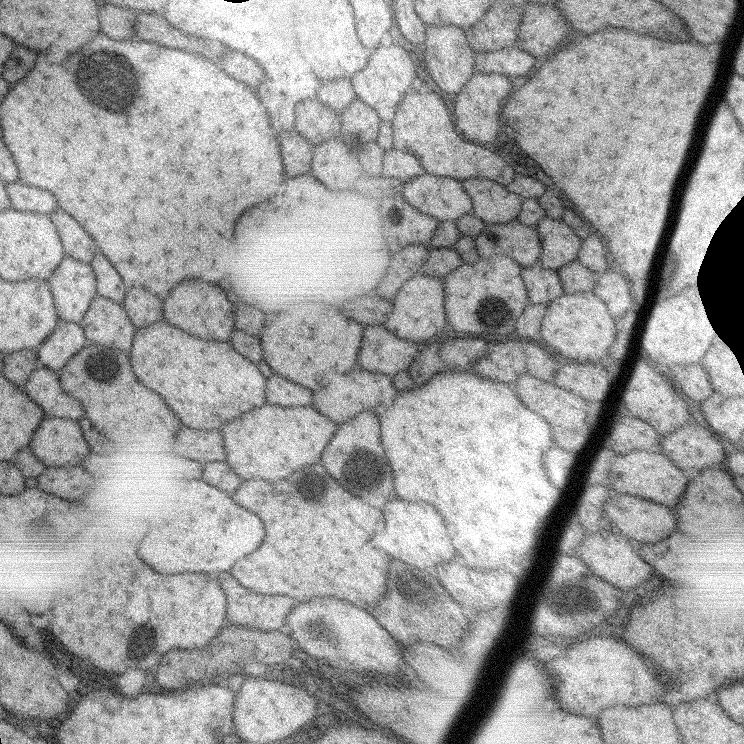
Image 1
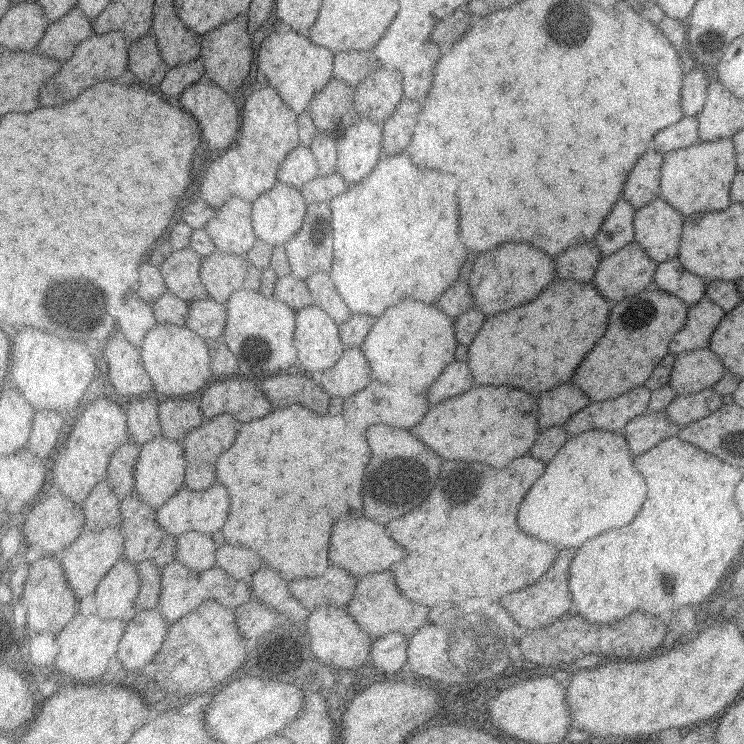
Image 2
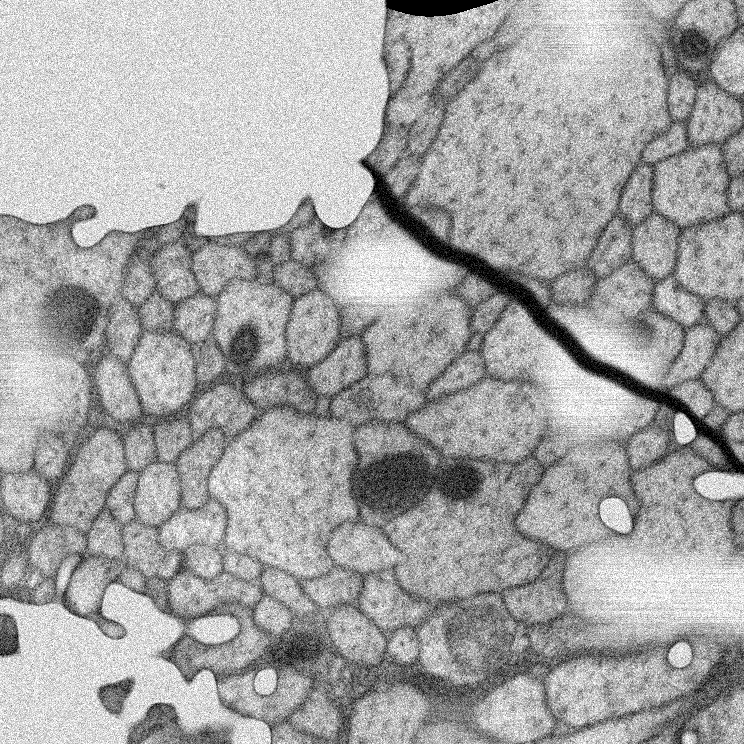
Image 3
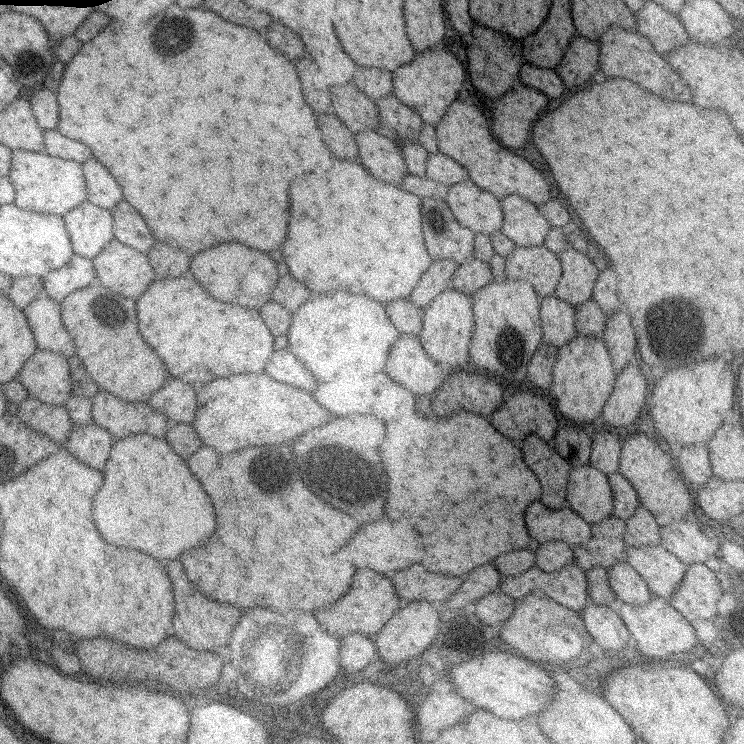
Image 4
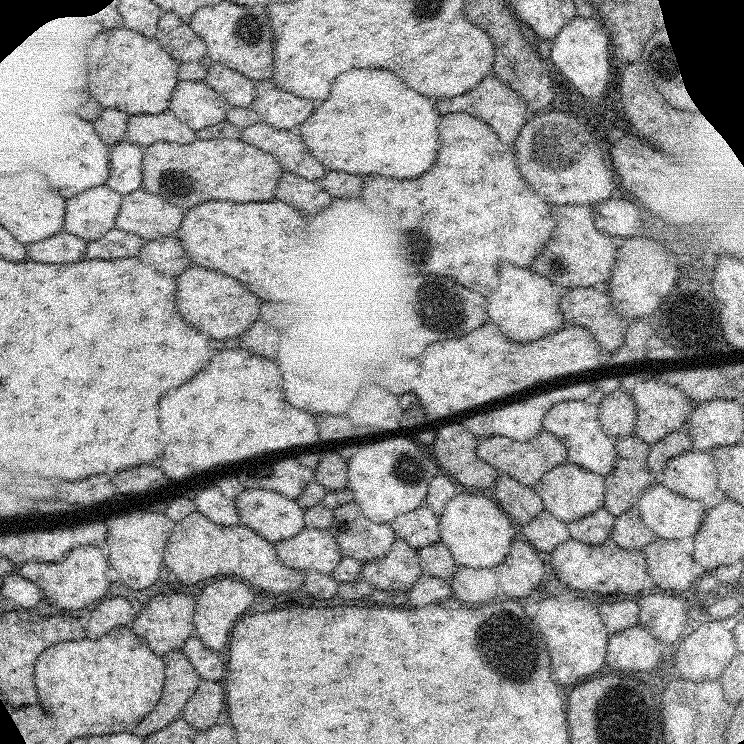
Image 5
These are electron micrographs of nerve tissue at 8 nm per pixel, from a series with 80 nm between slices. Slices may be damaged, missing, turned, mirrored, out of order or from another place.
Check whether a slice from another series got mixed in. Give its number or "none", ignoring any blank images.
none

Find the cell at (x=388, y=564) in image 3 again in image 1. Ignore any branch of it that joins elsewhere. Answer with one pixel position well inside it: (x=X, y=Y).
(x=414, y=533)

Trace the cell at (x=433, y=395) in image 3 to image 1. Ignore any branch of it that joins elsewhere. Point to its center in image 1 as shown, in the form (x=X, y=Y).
(x=280, y=393)

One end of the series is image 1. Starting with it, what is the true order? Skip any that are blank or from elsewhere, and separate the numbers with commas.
1, 5, 2, 4, 3

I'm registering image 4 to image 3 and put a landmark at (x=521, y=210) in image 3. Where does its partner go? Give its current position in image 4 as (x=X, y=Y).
(x=222, y=187)

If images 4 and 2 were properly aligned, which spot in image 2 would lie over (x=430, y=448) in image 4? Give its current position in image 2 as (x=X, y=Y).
(x=324, y=445)

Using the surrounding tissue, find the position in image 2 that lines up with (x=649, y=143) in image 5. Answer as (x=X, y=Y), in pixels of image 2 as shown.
(x=433, y=725)

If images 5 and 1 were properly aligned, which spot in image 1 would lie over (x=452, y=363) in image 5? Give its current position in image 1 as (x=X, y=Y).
(x=408, y=444)

